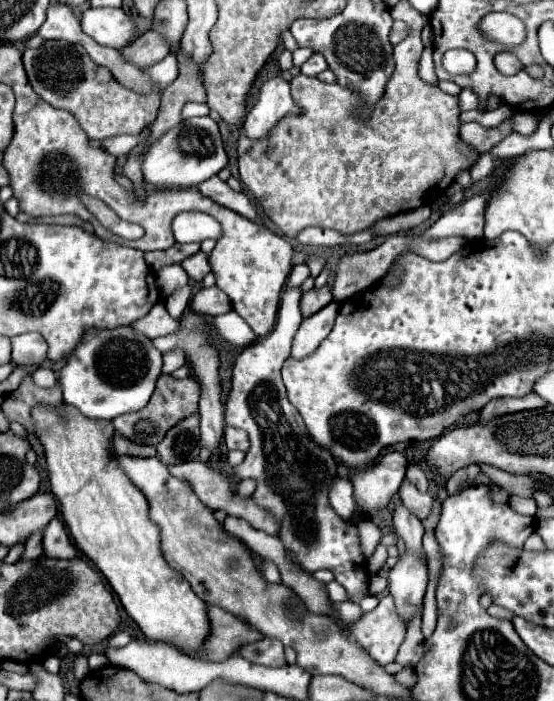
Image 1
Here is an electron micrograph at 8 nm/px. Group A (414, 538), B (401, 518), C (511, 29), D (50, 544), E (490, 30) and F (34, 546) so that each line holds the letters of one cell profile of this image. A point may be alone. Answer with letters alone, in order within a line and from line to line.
A B
C E
D
F

